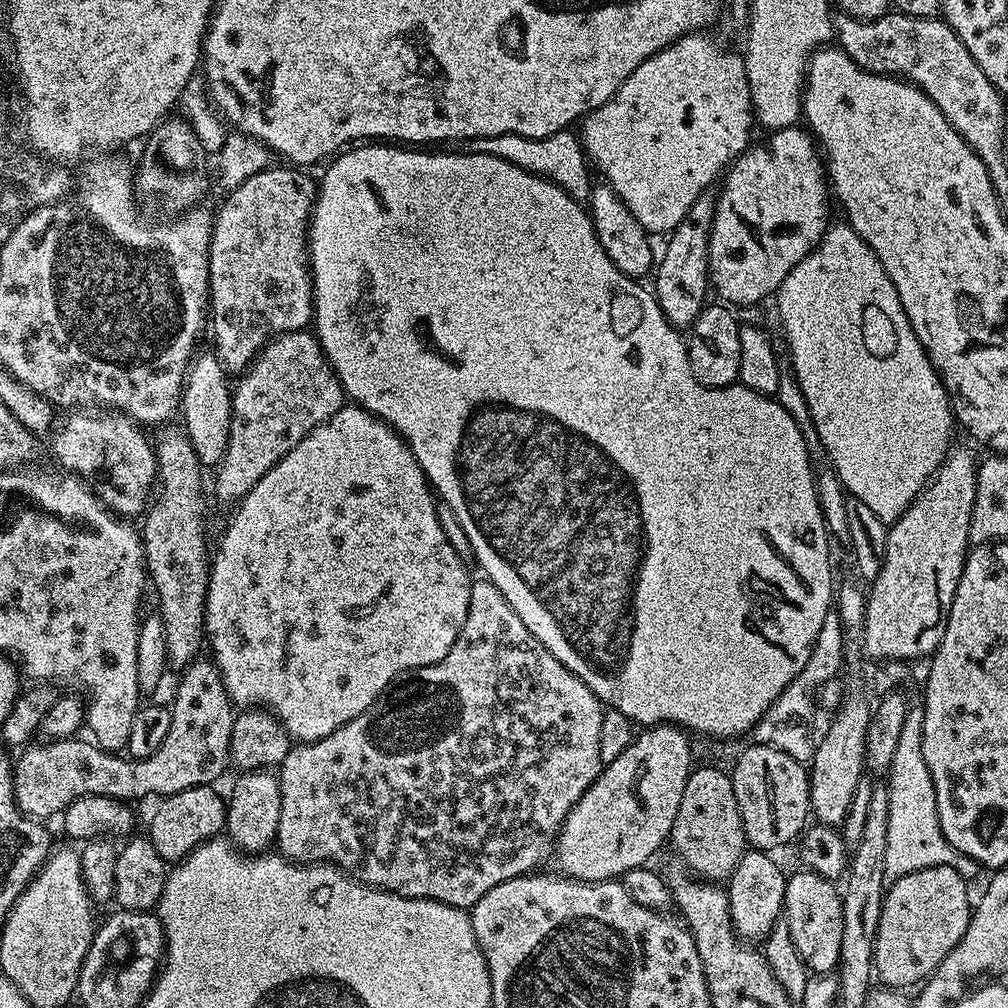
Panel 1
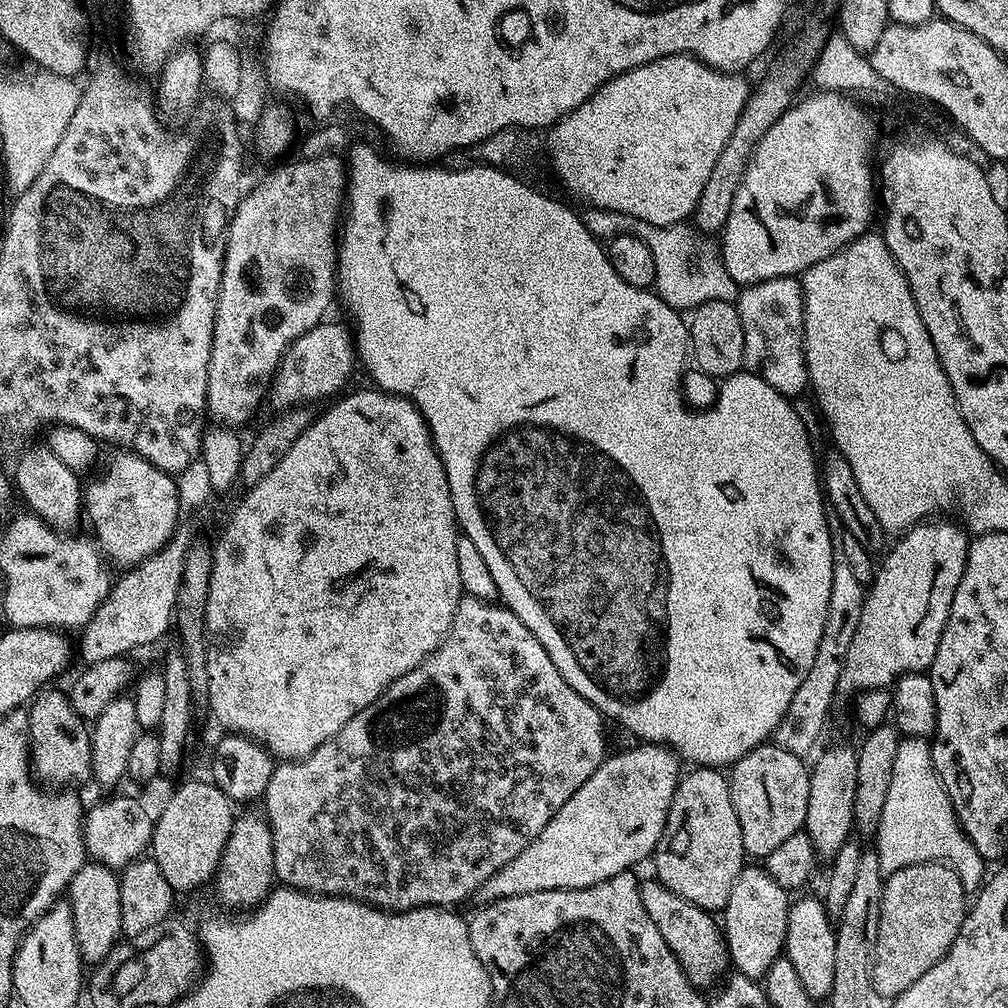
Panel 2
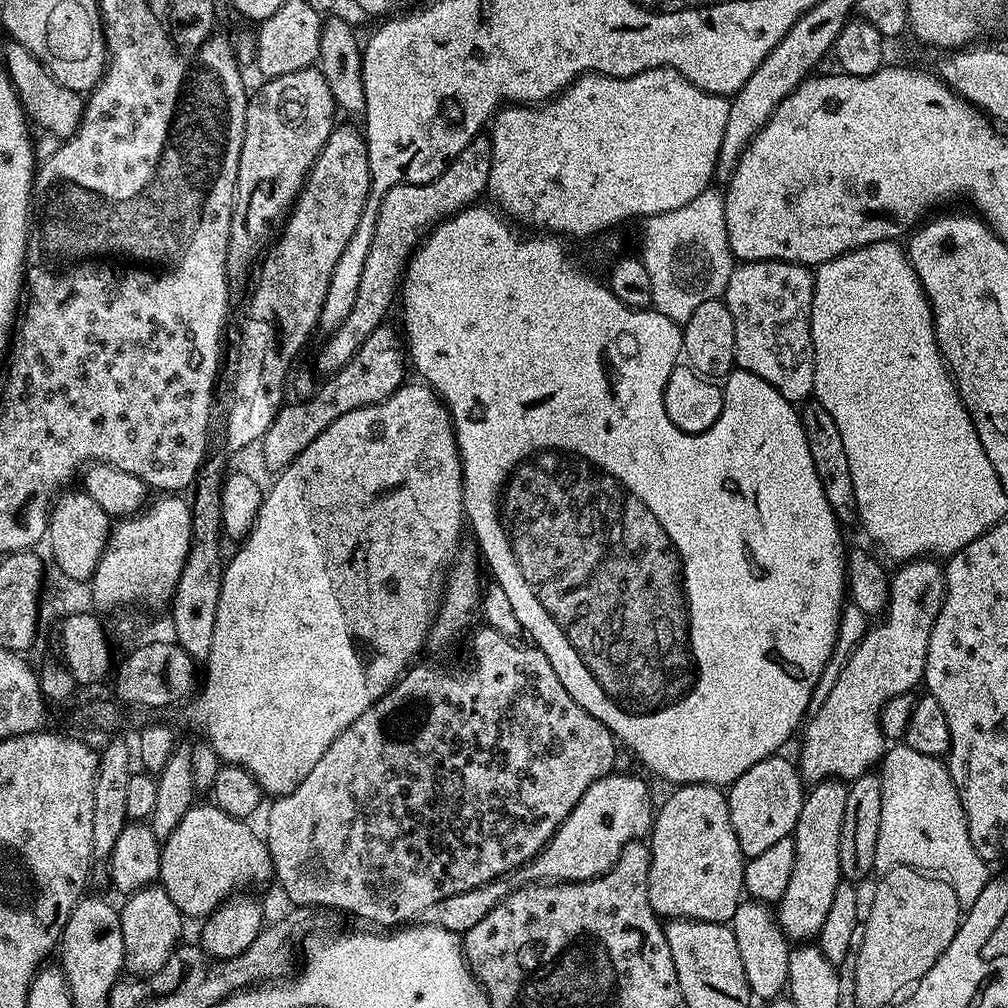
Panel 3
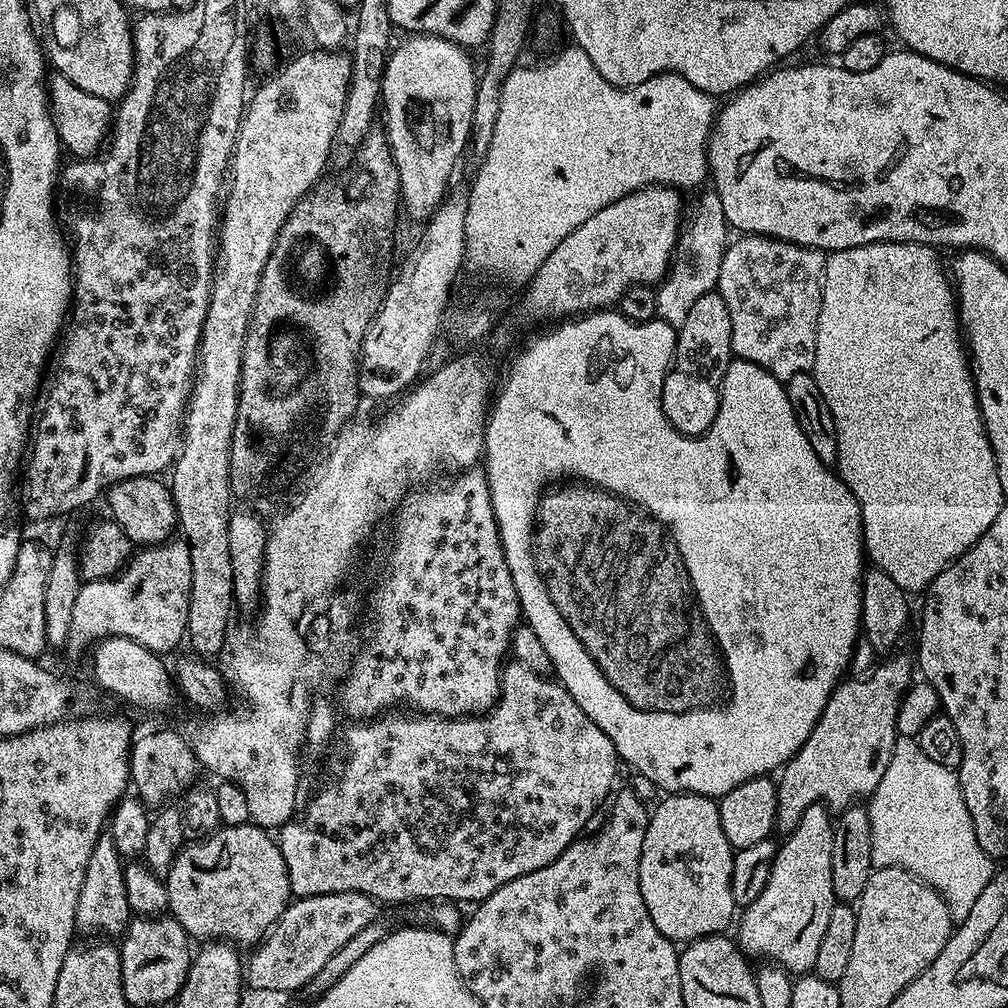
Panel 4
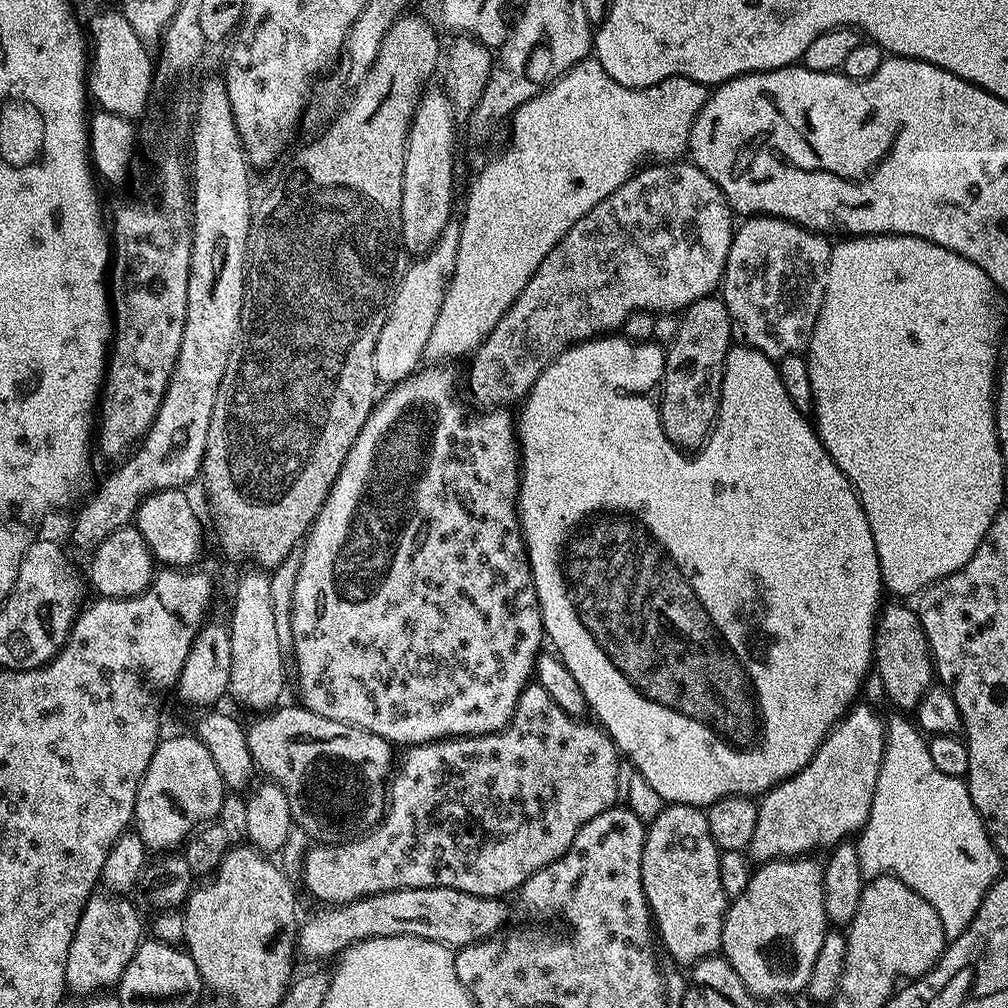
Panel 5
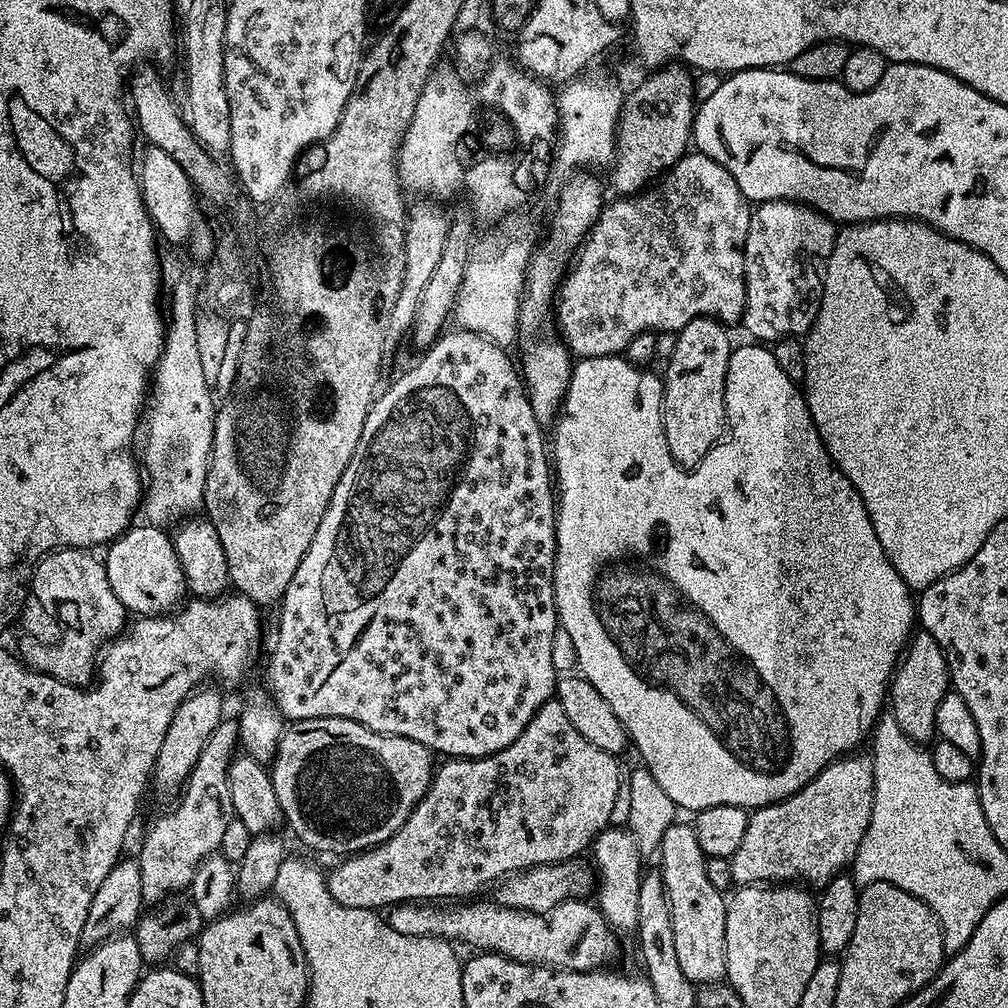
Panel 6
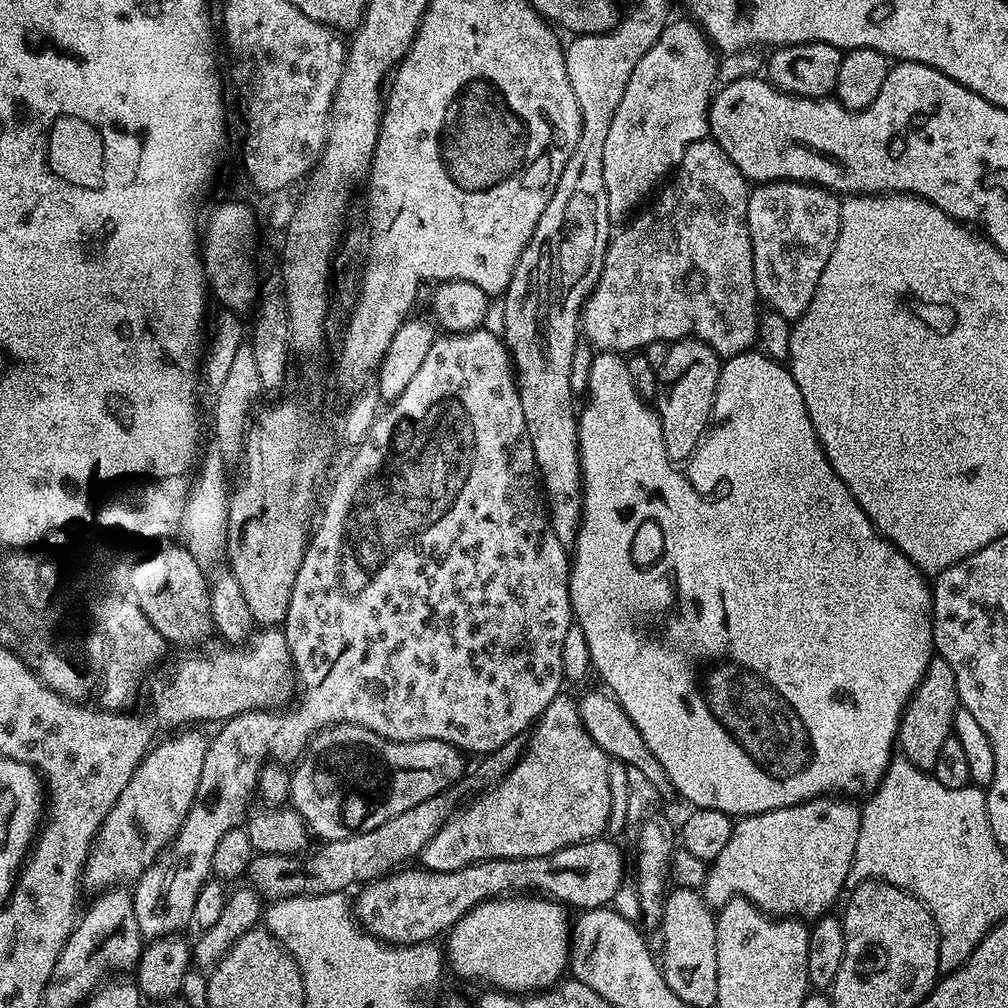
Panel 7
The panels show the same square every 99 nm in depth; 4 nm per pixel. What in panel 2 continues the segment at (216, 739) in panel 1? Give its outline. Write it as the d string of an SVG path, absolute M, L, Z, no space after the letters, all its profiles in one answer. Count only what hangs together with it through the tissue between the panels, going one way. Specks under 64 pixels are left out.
M63 691L47 692L37 695L27 709L30 763L35 779L41 785L64 790L76 786L72 784L84 784L93 779L92 734L89 725L76 713Z

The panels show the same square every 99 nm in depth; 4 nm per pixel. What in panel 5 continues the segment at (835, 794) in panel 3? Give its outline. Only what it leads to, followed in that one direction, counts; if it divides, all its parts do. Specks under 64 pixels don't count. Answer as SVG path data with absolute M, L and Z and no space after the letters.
M781 858L779 860L769 860L767 862L761 863L759 867L753 871L750 882L746 886L746 890L742 890L742 894L738 894L728 905L727 912L724 913L724 925L722 926L722 942L720 943L720 952L722 953L724 959L730 962L730 966L734 966L734 970L738 974L738 978L742 978L742 982L746 982L746 990L750 990L755 996L761 998L792 998L797 994L795 992L803 993L807 989L808 983L810 982L810 969L814 967L814 958L818 958L818 949L822 946L822 938L830 930L830 925L828 919L826 918L826 906L824 905L824 895L822 894L822 882L824 881L824 870L821 861L816 858Z

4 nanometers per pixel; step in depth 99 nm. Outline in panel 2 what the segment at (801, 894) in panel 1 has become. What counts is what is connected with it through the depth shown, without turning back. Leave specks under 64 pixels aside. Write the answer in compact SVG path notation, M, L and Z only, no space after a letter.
M804 896L788 910L788 929L784 939L783 955L798 972L799 981L813 1002L827 1001L834 981L834 952L836 931L823 899Z

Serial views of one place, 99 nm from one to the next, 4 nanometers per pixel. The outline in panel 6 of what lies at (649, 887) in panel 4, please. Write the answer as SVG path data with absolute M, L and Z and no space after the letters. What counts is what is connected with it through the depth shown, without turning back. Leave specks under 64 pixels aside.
M675 822L662 835L658 849L660 865L658 871L664 880L664 893L670 902L670 922L674 926L674 947L678 953L678 966L682 966L682 974L694 986L714 984L725 979L726 970L726 903L725 893L720 892L706 878L706 857L702 846L698 846L698 834L694 834L692 824Z

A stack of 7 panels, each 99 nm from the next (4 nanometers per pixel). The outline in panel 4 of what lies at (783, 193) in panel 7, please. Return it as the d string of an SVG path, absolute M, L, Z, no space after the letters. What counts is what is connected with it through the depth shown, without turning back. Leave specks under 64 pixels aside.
M744 234L736 239L724 252L715 286L722 302L726 302L726 310L730 310L733 357L762 366L782 382L794 374L811 373L824 289L825 253L816 246L807 248L768 236Z

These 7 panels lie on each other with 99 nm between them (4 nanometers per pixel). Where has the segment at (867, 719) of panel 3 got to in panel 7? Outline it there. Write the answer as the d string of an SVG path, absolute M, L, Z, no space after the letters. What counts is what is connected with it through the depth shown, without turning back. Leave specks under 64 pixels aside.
M825 794L816 800L807 800L801 804L795 804L789 808L775 808L769 812L762 814L754 814L753 816L741 816L732 825L732 834L730 842L726 842L726 847L722 850L722 854L718 854L716 860L711 861L708 877L702 889L704 901L713 909L719 910L728 904L736 896L741 896L756 904L767 912L768 915L777 918L799 918L805 922L815 922L822 916L829 915L833 911L832 903L840 896L840 891L845 891L848 875L850 874L850 866L854 862L854 850L858 846L858 830L860 829L861 805L853 802L848 798L841 798L836 794Z

